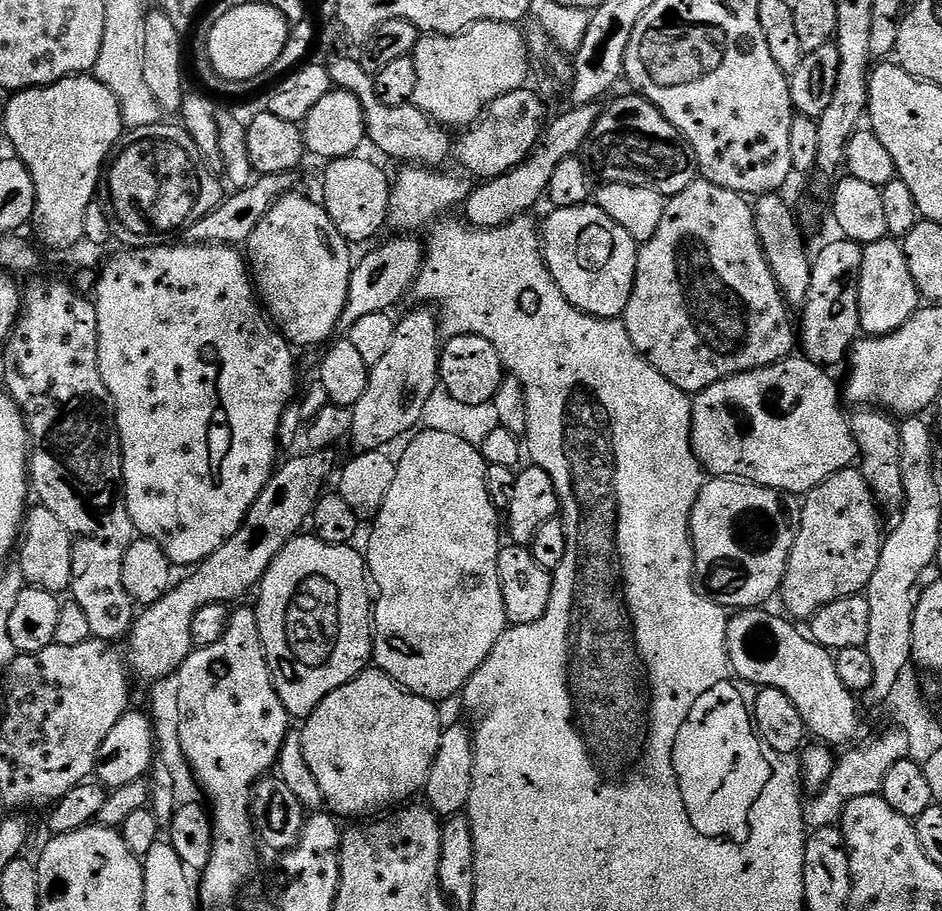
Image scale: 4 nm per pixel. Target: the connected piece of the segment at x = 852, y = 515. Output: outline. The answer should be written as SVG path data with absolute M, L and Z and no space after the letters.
M856 466L842 470L838 474L834 474L829 480L822 482L814 491L807 493L807 495L803 497L802 507L800 509L800 529L796 535L796 541L794 542L792 553L788 559L788 569L784 575L784 580L780 583L780 591L778 593L778 600L781 600L781 602L784 603L785 610L783 609L783 611L787 613L793 621L811 621L812 617L815 616L818 609L822 606L826 606L830 602L841 600L847 596L861 595L861 593L867 589L870 578L873 576L875 568L878 567L878 558L880 557L880 546L882 543L882 531L880 532L880 512L882 512L881 505L876 503L876 496L870 490L868 483L865 482L864 475L860 473L859 467Z

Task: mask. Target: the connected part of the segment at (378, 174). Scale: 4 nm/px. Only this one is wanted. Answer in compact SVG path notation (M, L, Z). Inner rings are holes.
M363 155L347 156L331 161L324 172L324 198L322 205L338 228L342 238L352 246L375 241L388 224L388 207L392 197L390 176L372 160L363 160Z

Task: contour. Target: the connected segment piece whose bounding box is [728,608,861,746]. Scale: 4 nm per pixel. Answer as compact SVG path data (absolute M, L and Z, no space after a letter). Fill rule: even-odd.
M740 610L728 621L728 662L733 673L757 689L782 690L802 714L805 729L820 739L817 741L828 746L851 745L860 732L861 705L838 678L835 655L816 643L811 635L803 636L791 619L764 611L768 610Z

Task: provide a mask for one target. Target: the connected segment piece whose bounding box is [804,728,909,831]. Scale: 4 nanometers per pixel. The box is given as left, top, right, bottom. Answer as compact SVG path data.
M896 728L894 732L888 732L876 740L868 743L866 746L860 748L853 747L849 749L848 753L840 756L837 759L835 769L831 772L830 778L824 788L812 798L812 802L808 802L804 807L804 825L811 831L818 829L835 827L841 818L841 814L845 810L845 806L853 801L856 797L868 797L879 795L883 791L886 776L890 772L890 767L896 765L898 762L908 758L908 740L909 737L902 730Z

